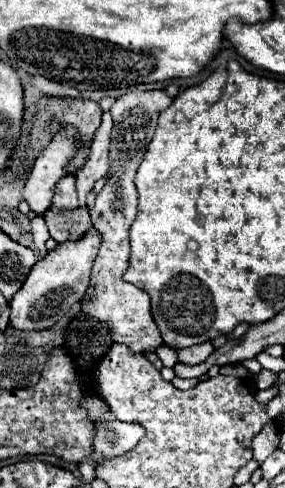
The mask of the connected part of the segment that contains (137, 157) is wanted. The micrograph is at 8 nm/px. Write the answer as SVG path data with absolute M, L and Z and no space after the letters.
M163 90L151 92L131 92L123 94L111 106L113 132L111 132L111 150L109 150L109 178L95 198L95 208L91 208L91 218L95 230L101 234L101 248L93 264L91 282L87 294L81 302L83 312L95 320L101 320L111 330L111 338L119 344L127 344L133 352L155 350L163 344L159 328L151 316L151 298L147 292L137 288L131 282L123 280L123 274L129 268L129 228L137 214L137 190L133 184L135 172L143 162L147 146L155 134L159 114L173 100Z

